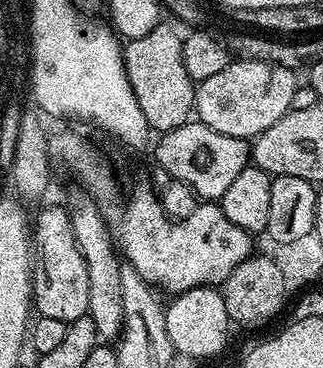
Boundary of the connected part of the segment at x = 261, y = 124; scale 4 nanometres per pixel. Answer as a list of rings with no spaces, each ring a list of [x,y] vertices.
[[[235,59],[224,65],[221,73],[213,73],[213,77],[198,80],[194,114],[202,126],[217,133],[254,140],[255,136],[265,133],[269,125],[281,121],[284,113],[291,110],[297,86],[295,75],[296,72],[290,67],[278,67],[275,63],[265,61]]]

